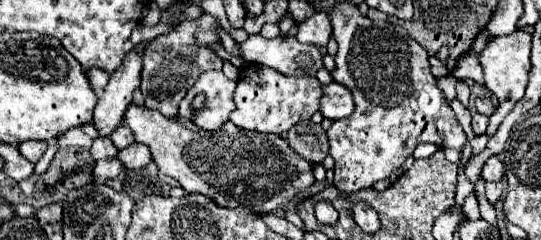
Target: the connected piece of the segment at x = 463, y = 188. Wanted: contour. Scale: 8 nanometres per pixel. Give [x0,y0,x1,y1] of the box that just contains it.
[455,163,474,206]

